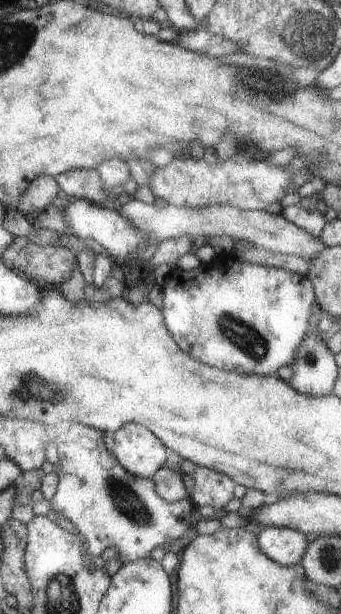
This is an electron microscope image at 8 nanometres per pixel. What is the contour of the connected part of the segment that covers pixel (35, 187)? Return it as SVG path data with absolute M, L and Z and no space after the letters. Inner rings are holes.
M38 176L16 200L16 210L25 216L43 211L58 194L56 181L50 176Z

